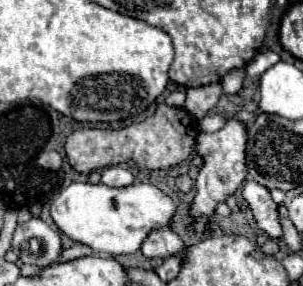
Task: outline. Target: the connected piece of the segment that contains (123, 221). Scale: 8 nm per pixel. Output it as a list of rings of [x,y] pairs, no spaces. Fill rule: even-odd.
[[[74,182],[64,188],[50,206],[50,216],[56,226],[74,242],[90,246],[98,254],[134,254],[140,250],[144,238],[158,228],[168,228],[176,202],[152,184],[132,184],[126,188],[110,188],[106,184]]]

